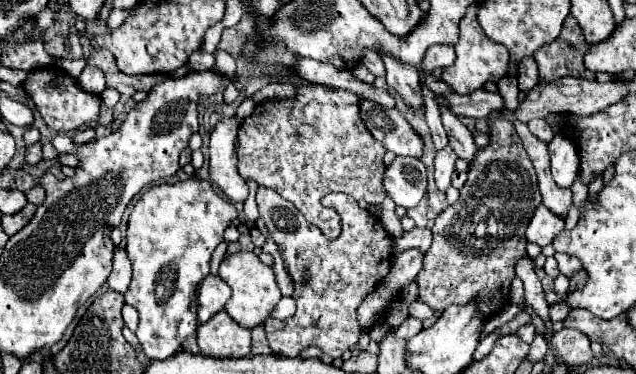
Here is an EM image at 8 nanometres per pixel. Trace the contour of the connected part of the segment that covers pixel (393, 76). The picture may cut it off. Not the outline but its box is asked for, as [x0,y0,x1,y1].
[381,55,423,109]

